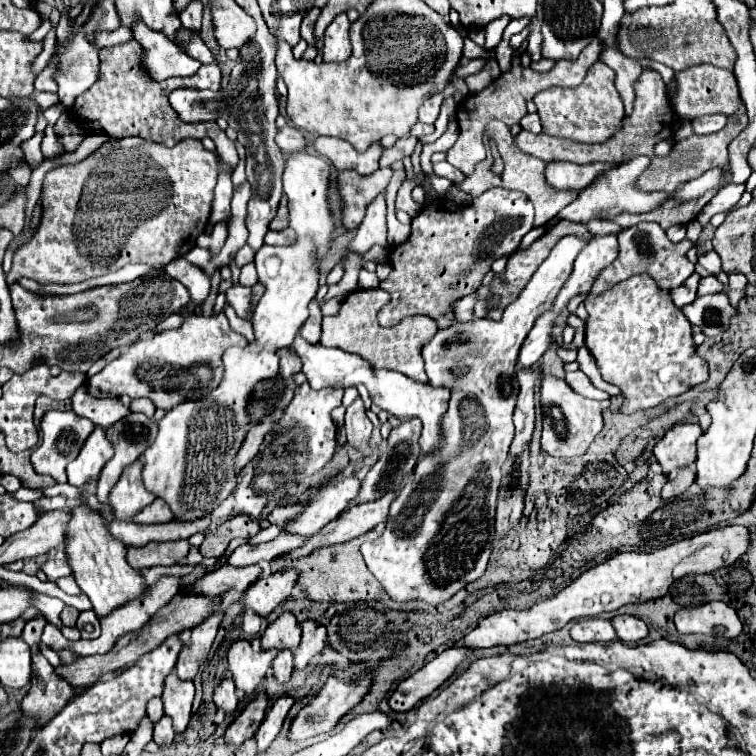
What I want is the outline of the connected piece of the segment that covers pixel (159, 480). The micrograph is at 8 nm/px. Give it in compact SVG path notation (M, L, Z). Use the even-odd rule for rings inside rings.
M303 151L287 159L283 191L289 199L289 227L297 237L291 245L261 247L255 255L259 283L265 287L253 311L255 343L243 349L229 347L223 355L225 377L221 385L203 399L185 401L167 411L159 421L153 445L143 453L143 483L151 493L167 501L175 519L189 521L211 513L235 487L237 473L233 469L233 455L249 431L249 417L245 413L247 399L257 381L277 375L279 357L275 351L291 345L309 315L307 305L319 289L319 267L331 247L335 227L329 207L329 173L331 165L321 155Z

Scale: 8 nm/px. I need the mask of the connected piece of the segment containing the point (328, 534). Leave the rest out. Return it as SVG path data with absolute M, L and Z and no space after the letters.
M389 491L377 501L361 503L361 505L351 507L349 511L345 511L345 515L327 523L321 529L321 533L309 537L307 543L301 549L295 549L289 555L285 555L285 559L301 559L301 557L313 553L315 549L345 543L345 541L351 541L351 539L371 531L387 515L393 499L395 499L395 491Z

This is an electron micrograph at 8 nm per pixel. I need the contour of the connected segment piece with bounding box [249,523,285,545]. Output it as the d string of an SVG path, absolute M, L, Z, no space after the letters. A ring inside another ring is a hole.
M281 523L281 525L271 525L269 529L259 531L259 535L255 535L253 539L249 539L249 543L251 543L251 545L259 545L259 543L265 543L265 541L271 541L271 539L275 539L275 537L281 533L281 527L285 527L285 523Z

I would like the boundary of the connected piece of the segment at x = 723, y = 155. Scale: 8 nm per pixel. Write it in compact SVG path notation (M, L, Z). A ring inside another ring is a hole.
M741 107L735 115L729 117L729 123L713 133L713 135L693 135L689 139L683 139L679 143L673 145L671 153L667 157L655 157L649 165L649 169L645 169L645 173L639 177L639 187L645 191L655 191L655 189L663 189L663 191L673 191L679 183L689 181L697 175L701 175L703 171L711 169L711 167L725 167L727 165L727 145L747 127L747 111L745 107Z

